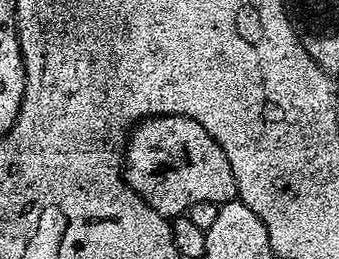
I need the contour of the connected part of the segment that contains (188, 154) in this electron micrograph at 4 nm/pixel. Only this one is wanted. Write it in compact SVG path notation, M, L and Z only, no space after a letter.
M154 115L136 124L125 144L123 174L142 203L166 217L183 214L192 203L220 205L238 198L227 153L198 121L187 116Z

